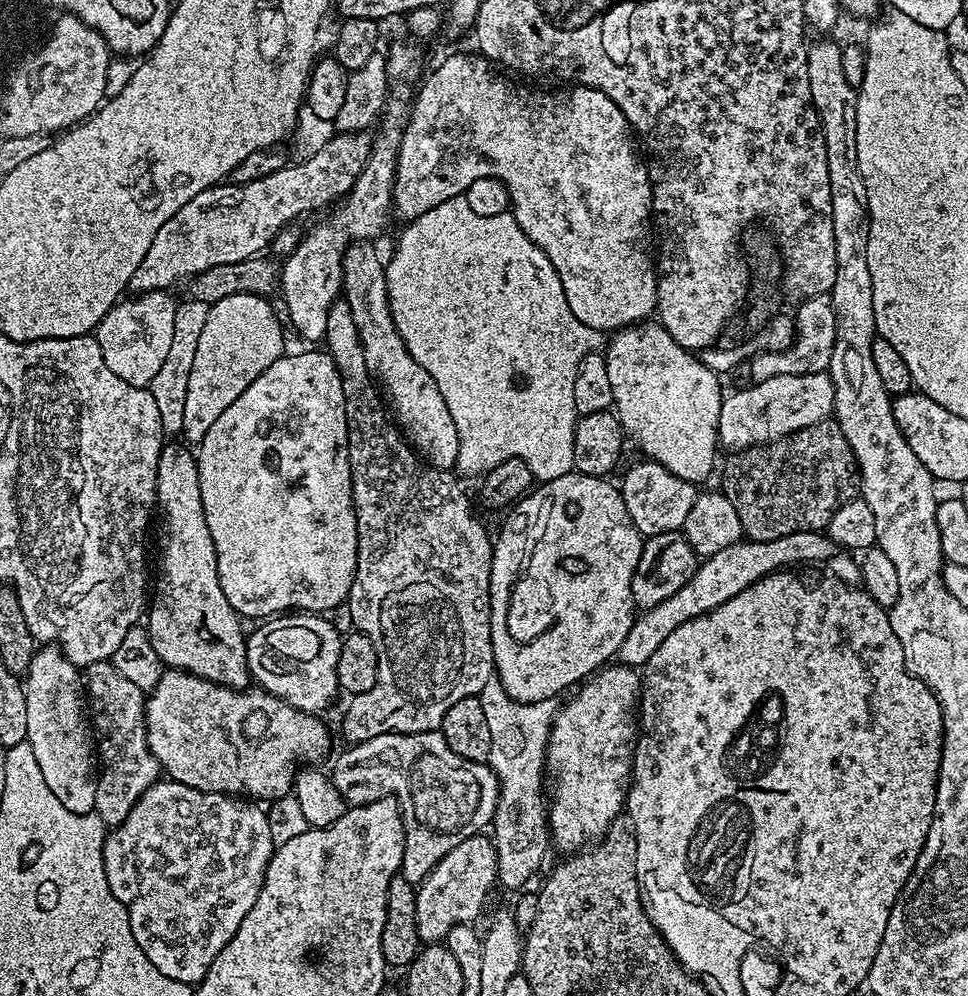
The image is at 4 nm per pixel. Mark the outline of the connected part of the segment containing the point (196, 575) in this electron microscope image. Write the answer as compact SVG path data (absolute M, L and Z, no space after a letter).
M178 442L165 443L158 458L156 498L159 511L164 511L168 537L164 540L164 553L160 556L160 581L157 584L155 581L150 607L146 612L146 631L161 665L172 670L195 672L198 676L213 680L215 684L244 686L249 683L250 673L246 632L245 629L240 629L242 617L234 610L234 606L230 606L226 594L222 594L214 538L210 538L210 526L206 526L206 514L202 510L202 490L198 482L198 466L193 449L183 443L174 443Z

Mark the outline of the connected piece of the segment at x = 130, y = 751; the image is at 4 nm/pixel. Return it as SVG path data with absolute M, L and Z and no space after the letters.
M111 660L94 662L86 669L86 708L90 713L90 727L98 749L98 775L96 778L97 812L105 825L120 824L126 814L142 798L150 785L161 779L160 763L148 745L144 725L145 689L134 686L130 678L122 675Z

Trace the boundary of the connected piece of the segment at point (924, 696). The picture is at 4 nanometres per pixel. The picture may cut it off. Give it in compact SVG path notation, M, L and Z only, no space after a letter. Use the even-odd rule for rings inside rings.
M792 570L772 572L754 582L748 589L736 593L734 598L723 602L716 609L710 609L708 613L682 622L662 642L658 650L650 655L647 664L642 668L642 687L638 697L639 735L637 735L634 745L632 775L626 793L626 816L628 812L629 820L627 823L632 829L633 838L636 839L636 877L644 876L644 884L652 884L652 892L656 892L656 884L660 884L660 888L664 888L664 892L668 892L668 888L672 888L672 892L680 892L680 888L684 888L684 892L716 892L716 896L730 897L732 892L736 891L736 900L728 900L728 903L724 903L724 900L716 900L716 940L704 940L704 932L692 932L692 924L688 924L688 932L684 932L684 936L680 936L680 932L668 932L668 945L672 948L680 948L680 954L676 959L681 964L688 960L689 972L693 968L704 968L704 975L708 972L716 972L716 976L720 976L720 968L724 968L724 964L720 964L720 944L726 944L724 936L720 936L720 932L725 930L725 917L728 919L728 924L736 924L736 932L740 932L741 929L744 934L752 932L752 936L758 937L768 948L769 953L776 958L784 952L784 944L792 944L792 940L808 940L808 944L812 944L812 940L816 940L816 944L820 944L820 940L824 940L824 936L828 936L828 940L836 940L836 936L840 936L840 948L844 948L844 944L848 944L848 948L852 948L852 960L856 960L856 952L864 952L864 956L874 956L882 942L882 934L886 934L886 922L890 918L890 910L914 870L916 859L926 842L926 834L932 825L936 783L940 777L940 759L944 749L944 715L935 694L918 677L909 672L908 663L904 661L902 642L898 642L898 634L894 634L894 626L890 626L888 612L882 606L878 606L878 602L874 602L872 595L865 592L863 587L851 588L853 586L851 583L839 578L816 580L813 584L807 584L802 577L795 576L794 573L796 572Z

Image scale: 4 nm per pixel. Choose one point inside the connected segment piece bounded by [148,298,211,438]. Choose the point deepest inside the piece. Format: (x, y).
(168, 387)

